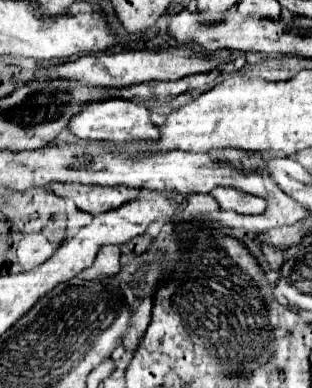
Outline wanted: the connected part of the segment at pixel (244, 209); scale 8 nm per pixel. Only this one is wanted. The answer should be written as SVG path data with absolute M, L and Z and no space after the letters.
M215 188L211 196L217 200L221 210L233 210L237 214L263 214L265 212L265 200L243 192L239 188Z

